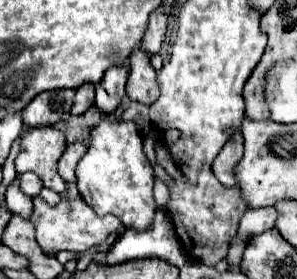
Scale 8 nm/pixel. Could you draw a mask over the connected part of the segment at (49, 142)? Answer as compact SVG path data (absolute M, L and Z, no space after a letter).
M54 127L32 129L22 137L22 151L16 157L16 171L34 171L44 187L64 193L68 183L58 175L58 161L66 149L66 137Z

